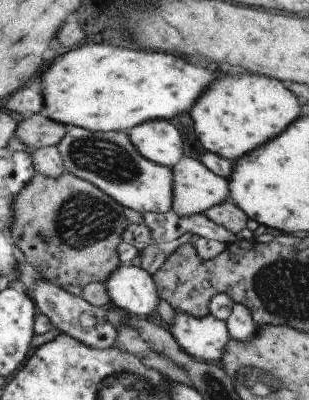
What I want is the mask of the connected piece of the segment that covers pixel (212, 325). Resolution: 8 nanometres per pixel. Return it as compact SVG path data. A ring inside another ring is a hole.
M186 312L173 313L172 322L164 326L174 342L195 359L218 364L224 354L224 344L232 339L224 321L210 314L198 318Z

